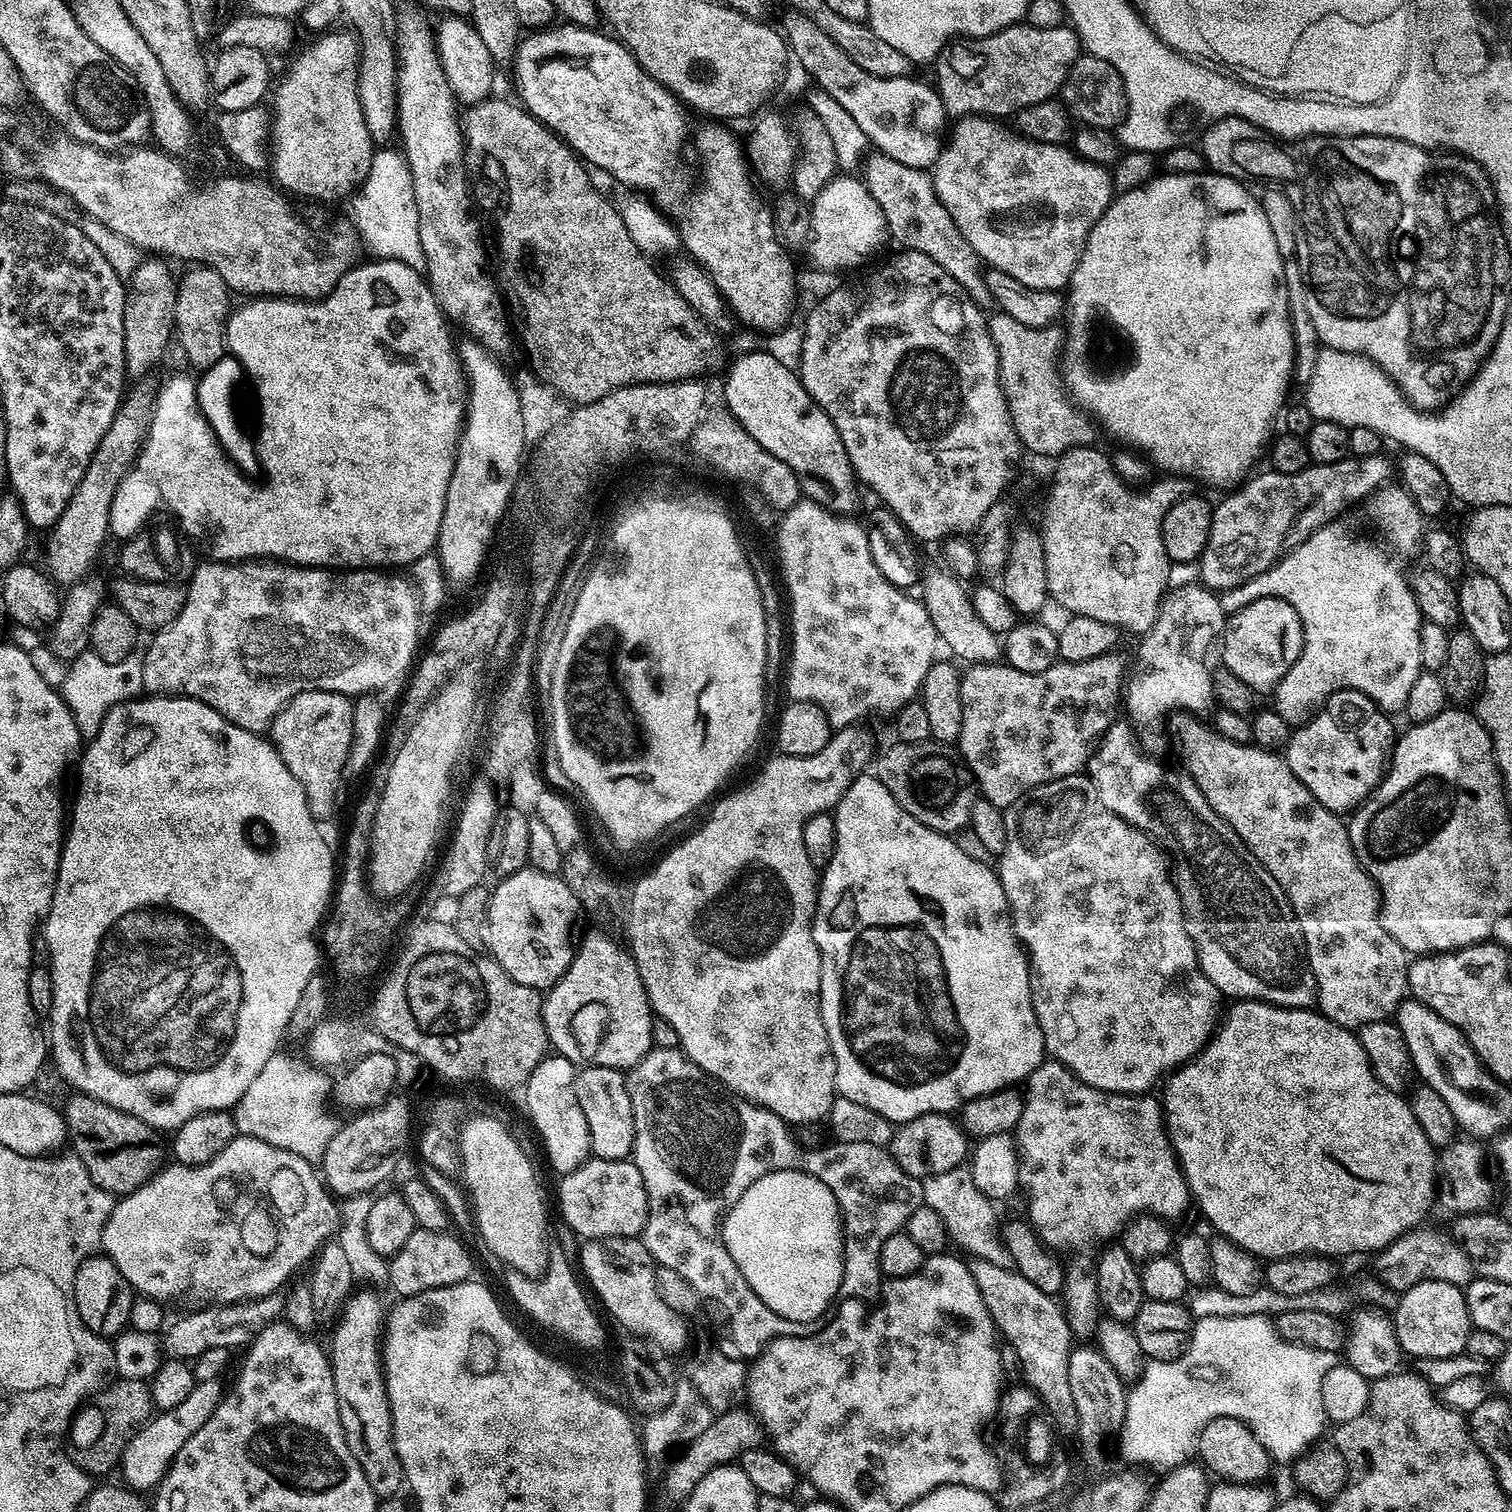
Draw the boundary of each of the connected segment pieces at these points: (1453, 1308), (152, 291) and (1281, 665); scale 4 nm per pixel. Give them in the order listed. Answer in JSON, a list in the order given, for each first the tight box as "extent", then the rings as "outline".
[{"extent":[1394,1280,1473,1360],"outline":[[[1423,1280],[1418,1282],[1418,1286],[1407,1288],[1397,1299],[1400,1301],[1396,1304],[1396,1316],[1394,1315],[1394,1327],[1401,1353],[1408,1355],[1409,1352],[1412,1358],[1421,1360],[1461,1355],[1466,1346],[1466,1338],[1472,1333],[1473,1329],[1464,1293],[1465,1289],[1461,1285],[1451,1284],[1450,1282],[1434,1282],[1433,1280]]]},{"extent":[124,258,177,377],"outline":[[[144,258],[126,284],[124,297],[124,371],[129,377],[144,375],[158,363],[176,331],[177,277],[164,258]]]},{"extent":[1222,596,1304,694],"outline":[[[1276,596],[1258,598],[1258,602],[1250,602],[1250,606],[1227,617],[1222,637],[1222,664],[1235,676],[1242,678],[1246,686],[1267,694],[1278,687],[1290,666],[1294,666],[1303,645],[1304,631],[1298,618],[1298,610],[1294,610],[1290,602],[1279,600]]]}]

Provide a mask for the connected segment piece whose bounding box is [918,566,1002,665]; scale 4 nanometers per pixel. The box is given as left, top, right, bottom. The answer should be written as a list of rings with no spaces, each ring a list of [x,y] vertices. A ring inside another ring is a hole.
[[[937,566],[925,574],[924,581],[920,580],[919,586],[921,592],[919,595],[922,597],[926,614],[930,614],[930,622],[934,622],[939,643],[943,647],[945,644],[957,656],[955,657],[957,661],[968,660],[967,663],[973,665],[990,664],[1001,659],[1001,637],[992,632],[990,626],[982,622],[982,618],[978,618],[969,589],[964,589],[967,587],[957,577],[943,567]]]

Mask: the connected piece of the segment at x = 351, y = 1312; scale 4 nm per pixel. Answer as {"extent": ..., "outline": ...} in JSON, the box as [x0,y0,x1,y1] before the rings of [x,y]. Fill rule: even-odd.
{"extent":[332,1292,405,1498],"outline":[[[364,1292],[349,1296],[344,1311],[335,1321],[332,1332],[332,1377],[334,1390],[338,1398],[338,1414],[342,1422],[342,1430],[354,1458],[358,1458],[358,1466],[362,1466],[362,1474],[366,1474],[366,1482],[370,1482],[370,1490],[378,1498],[392,1498],[401,1487],[405,1487],[404,1467],[396,1453],[392,1441],[392,1407],[388,1404],[388,1391],[384,1388],[384,1373],[382,1371],[382,1325],[386,1320],[386,1308],[380,1305],[378,1297]]]}

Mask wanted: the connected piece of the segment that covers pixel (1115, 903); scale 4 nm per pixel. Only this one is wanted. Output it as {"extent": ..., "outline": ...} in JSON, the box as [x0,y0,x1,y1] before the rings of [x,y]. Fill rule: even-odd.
{"extent":[998,774,1222,1094],"outline":[[[1077,774],[1067,776],[1061,780],[1051,780],[1032,788],[1022,798],[1018,798],[1009,808],[1004,809],[1006,818],[1006,846],[999,853],[1000,868],[998,875],[1002,882],[1002,890],[1008,899],[1008,911],[1012,918],[1012,927],[1016,929],[1016,937],[1026,949],[1032,977],[1032,1005],[1034,1014],[1038,1018],[1038,1026],[1042,1030],[1045,1053],[1051,1059],[1065,1064],[1083,1084],[1094,1086],[1103,1092],[1127,1092],[1129,1094],[1144,1094],[1156,1083],[1159,1085],[1173,1070],[1188,1063],[1192,1057],[1204,1049],[1204,1045],[1212,1039],[1218,1021],[1222,1016],[1220,1003],[1222,997],[1214,982],[1206,978],[1200,968],[1200,958],[1196,953],[1196,945],[1187,932],[1167,932],[1168,908],[1164,905],[1164,891],[1170,888],[1170,864],[1165,853],[1158,847],[1147,832],[1137,828],[1135,824],[1128,824],[1112,812],[1095,810],[1080,816],[1072,824],[1068,837],[1064,840],[1064,791],[1072,792],[1076,800],[1092,800],[1094,785],[1087,775]]]}

